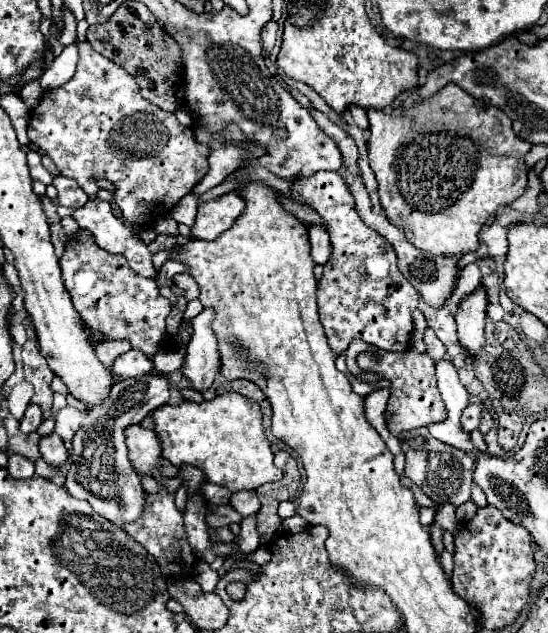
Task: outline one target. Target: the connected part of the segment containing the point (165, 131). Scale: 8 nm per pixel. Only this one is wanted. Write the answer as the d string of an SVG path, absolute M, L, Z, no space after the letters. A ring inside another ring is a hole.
M77 42L77 46L79 62L75 76L57 90L43 92L39 106L31 114L27 136L55 162L63 176L77 180L87 196L93 196L95 182L105 178L117 188L115 204L121 208L125 220L151 226L153 220L165 216L207 174L207 152L195 142L191 128L177 122L175 114L145 102L135 78L123 66L97 54L89 42Z

